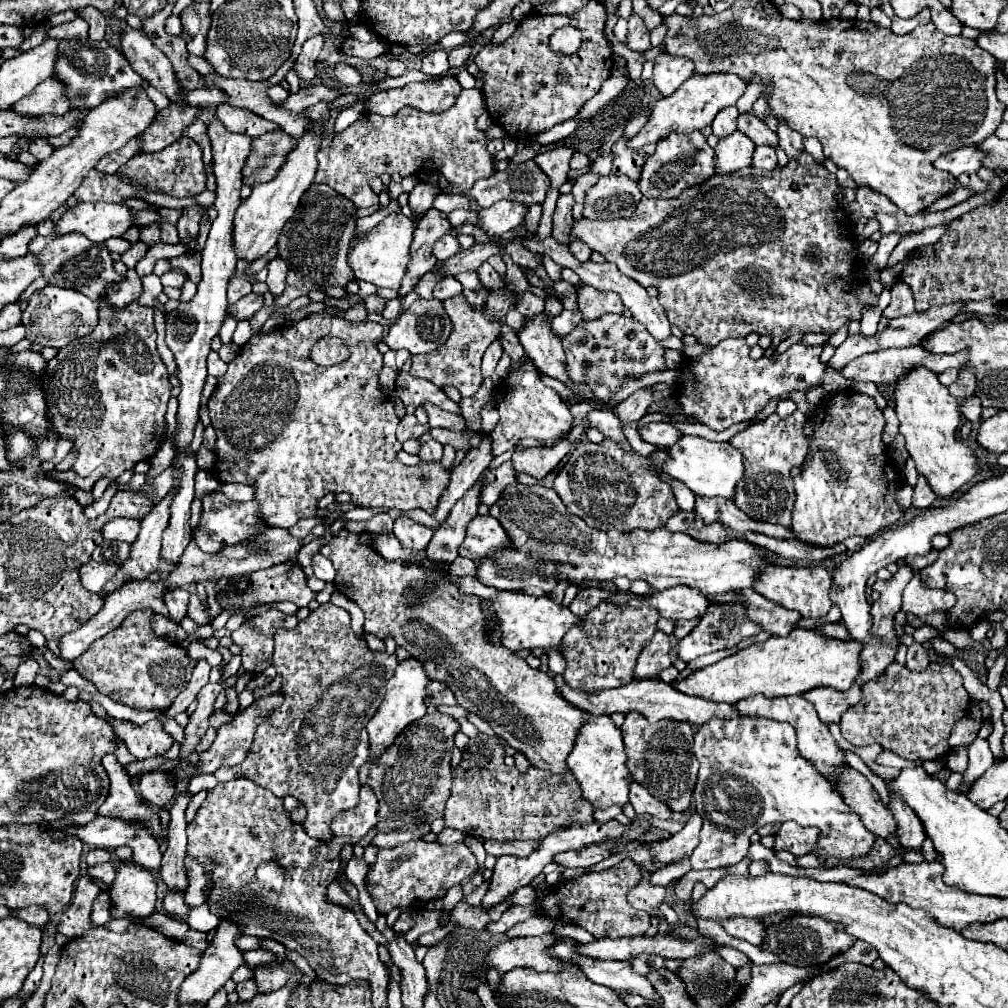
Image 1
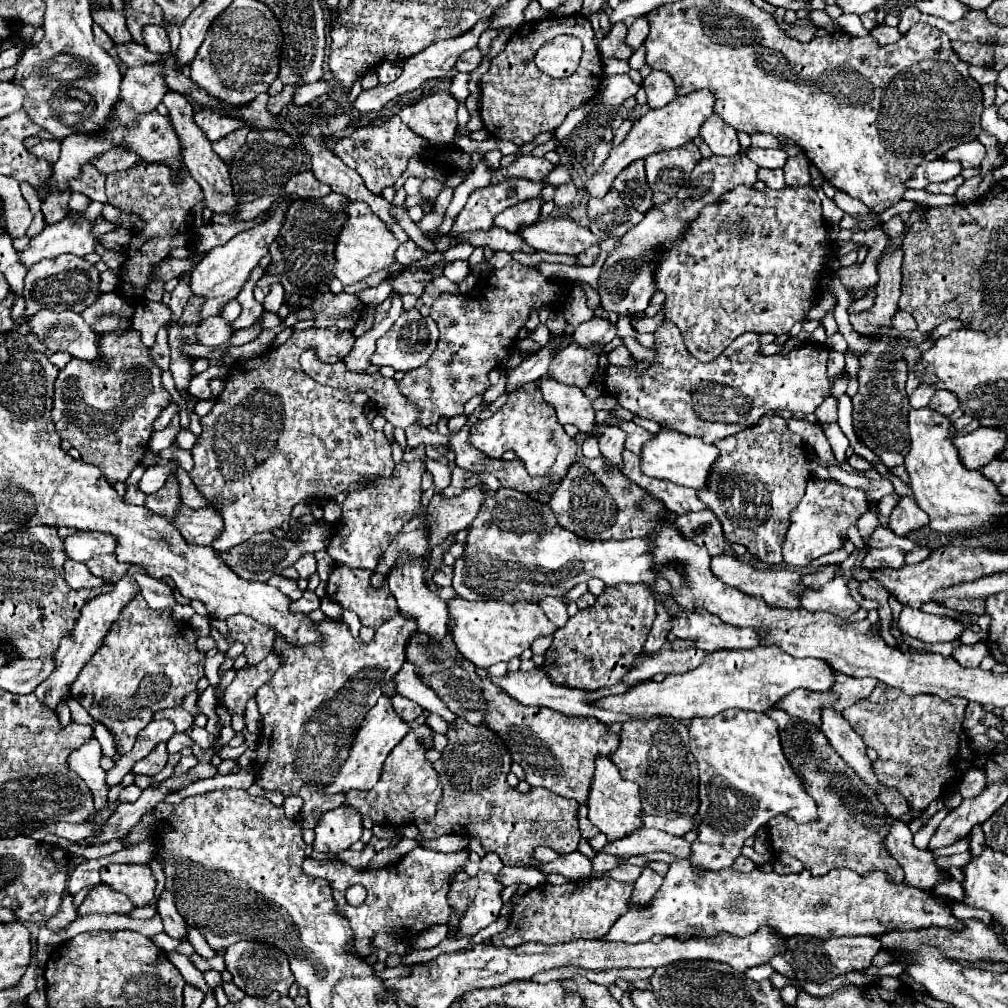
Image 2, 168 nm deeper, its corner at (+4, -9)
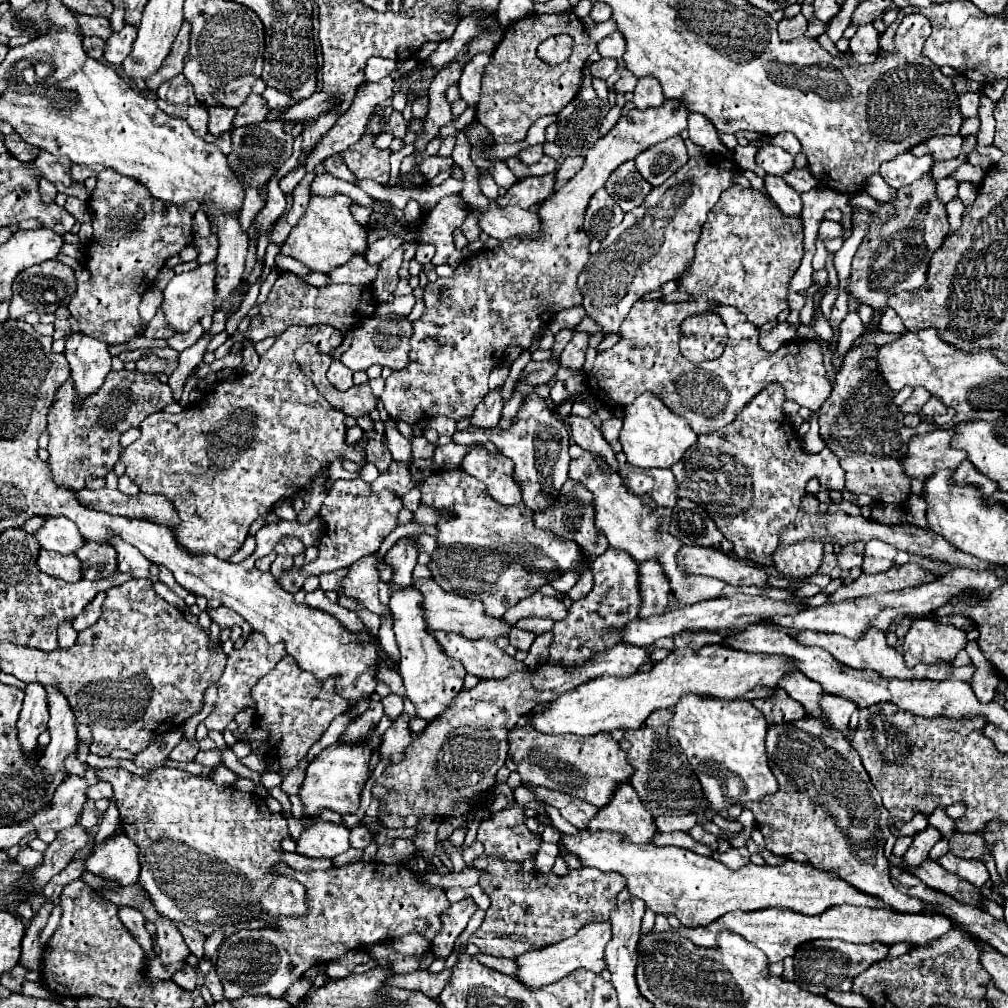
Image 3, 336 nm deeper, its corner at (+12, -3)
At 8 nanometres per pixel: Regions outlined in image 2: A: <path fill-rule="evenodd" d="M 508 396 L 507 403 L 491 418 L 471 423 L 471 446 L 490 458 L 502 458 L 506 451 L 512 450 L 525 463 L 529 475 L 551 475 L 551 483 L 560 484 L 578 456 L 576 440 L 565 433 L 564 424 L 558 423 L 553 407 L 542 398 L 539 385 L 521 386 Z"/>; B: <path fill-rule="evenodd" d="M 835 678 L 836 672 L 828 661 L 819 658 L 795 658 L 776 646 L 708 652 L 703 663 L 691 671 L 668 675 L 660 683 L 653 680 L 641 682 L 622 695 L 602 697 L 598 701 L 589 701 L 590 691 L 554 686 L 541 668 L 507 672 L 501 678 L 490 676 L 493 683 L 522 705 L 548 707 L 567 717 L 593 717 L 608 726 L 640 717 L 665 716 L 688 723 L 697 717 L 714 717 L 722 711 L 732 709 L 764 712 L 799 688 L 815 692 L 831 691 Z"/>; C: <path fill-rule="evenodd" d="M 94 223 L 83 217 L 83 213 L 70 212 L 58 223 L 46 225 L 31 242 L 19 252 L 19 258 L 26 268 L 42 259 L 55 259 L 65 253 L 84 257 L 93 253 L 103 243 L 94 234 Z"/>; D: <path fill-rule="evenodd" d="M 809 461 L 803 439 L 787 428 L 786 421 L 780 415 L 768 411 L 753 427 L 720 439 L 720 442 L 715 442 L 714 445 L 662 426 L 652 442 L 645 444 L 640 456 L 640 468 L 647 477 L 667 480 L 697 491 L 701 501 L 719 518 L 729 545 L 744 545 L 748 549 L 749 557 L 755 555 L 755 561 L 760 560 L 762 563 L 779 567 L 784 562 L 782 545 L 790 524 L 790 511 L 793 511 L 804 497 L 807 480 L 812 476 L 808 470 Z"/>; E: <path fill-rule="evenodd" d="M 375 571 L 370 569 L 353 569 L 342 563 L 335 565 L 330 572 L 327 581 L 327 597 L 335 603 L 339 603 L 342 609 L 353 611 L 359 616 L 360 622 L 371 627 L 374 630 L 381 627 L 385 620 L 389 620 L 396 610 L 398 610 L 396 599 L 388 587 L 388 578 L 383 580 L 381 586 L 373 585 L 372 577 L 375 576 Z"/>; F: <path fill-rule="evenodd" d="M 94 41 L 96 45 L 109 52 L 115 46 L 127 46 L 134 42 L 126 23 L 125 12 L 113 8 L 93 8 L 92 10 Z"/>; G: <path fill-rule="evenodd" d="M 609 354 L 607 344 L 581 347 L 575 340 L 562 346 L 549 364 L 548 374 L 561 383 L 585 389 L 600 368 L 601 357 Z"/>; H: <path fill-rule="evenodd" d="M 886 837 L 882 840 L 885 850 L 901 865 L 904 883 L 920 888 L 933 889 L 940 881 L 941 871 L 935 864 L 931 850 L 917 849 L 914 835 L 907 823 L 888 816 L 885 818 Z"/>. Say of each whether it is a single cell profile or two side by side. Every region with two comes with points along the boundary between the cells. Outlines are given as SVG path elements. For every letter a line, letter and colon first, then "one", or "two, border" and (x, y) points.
A: one
B: two, border (596, 701), (595, 703), (603, 708), (622, 711), (627, 718)
C: one
D: two, border (715, 444), (719, 457), (711, 469), (708, 487), (698, 492)
E: one
F: two, border (94, 24), (96, 23), (114, 44)
G: one
H: one

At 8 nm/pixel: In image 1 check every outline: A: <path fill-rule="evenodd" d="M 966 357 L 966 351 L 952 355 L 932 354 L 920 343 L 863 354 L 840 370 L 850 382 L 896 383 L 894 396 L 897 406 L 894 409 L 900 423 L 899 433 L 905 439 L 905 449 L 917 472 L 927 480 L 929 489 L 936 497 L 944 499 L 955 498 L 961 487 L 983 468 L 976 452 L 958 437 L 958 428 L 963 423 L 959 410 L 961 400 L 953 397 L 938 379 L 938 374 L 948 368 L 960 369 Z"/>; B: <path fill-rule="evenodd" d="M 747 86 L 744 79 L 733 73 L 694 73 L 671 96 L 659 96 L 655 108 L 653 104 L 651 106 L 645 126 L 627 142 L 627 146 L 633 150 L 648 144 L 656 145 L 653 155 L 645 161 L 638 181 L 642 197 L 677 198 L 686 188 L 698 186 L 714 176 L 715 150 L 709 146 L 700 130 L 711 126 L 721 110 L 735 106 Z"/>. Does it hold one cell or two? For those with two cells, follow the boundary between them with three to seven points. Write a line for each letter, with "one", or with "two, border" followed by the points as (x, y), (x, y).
A: two, border (937, 375), (930, 369), (922, 366), (909, 371), (896, 382)
B: two, border (699, 131), (695, 130), (691, 133), (670, 132), (655, 144)

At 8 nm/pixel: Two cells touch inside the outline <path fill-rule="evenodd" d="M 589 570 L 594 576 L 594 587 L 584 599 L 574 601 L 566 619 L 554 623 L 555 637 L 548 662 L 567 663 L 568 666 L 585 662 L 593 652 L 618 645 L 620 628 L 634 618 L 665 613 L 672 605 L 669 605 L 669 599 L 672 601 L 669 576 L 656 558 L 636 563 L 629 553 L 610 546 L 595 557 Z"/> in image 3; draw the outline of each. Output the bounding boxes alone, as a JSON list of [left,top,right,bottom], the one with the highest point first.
[[548,547,641,666],[638,558,670,618]]

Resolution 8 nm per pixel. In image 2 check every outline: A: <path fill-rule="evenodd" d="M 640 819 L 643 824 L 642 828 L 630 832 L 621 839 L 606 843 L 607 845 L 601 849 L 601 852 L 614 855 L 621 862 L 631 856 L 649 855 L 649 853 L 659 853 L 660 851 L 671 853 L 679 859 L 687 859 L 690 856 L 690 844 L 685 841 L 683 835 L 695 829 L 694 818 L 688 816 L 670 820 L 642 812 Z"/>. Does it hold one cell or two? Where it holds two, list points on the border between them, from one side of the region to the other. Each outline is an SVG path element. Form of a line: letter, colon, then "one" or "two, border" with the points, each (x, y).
A: two, border (643, 826), (654, 827), (682, 836)

